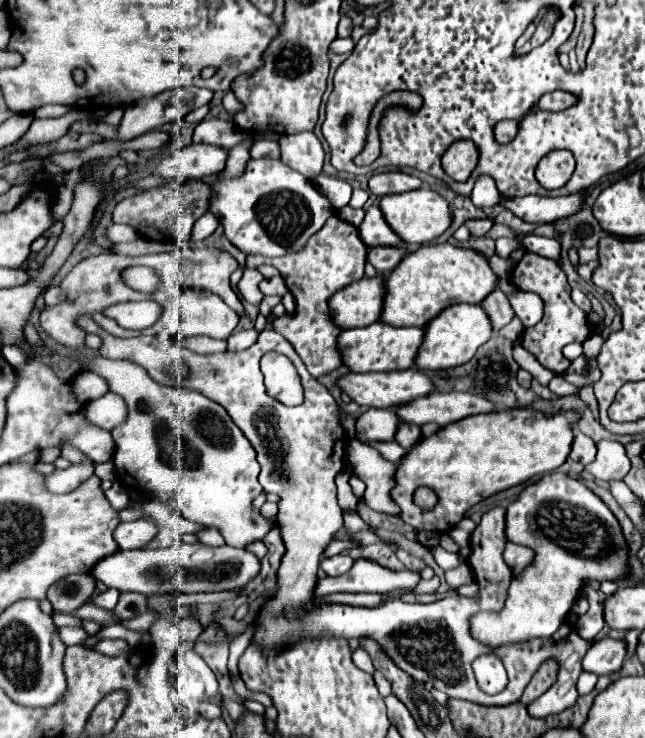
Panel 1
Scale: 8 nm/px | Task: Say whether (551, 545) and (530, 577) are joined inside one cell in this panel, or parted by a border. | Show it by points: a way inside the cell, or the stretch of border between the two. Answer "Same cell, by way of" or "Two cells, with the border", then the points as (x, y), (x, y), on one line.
Same cell, by way of (542, 563)

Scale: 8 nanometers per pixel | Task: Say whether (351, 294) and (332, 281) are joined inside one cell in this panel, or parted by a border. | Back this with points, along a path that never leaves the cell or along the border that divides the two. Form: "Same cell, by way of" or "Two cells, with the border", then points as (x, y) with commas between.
Two cells, with the border (343, 330), (333, 322), (329, 300), (336, 291), (343, 289), (346, 285), (355, 282), (355, 280), (365, 277)

